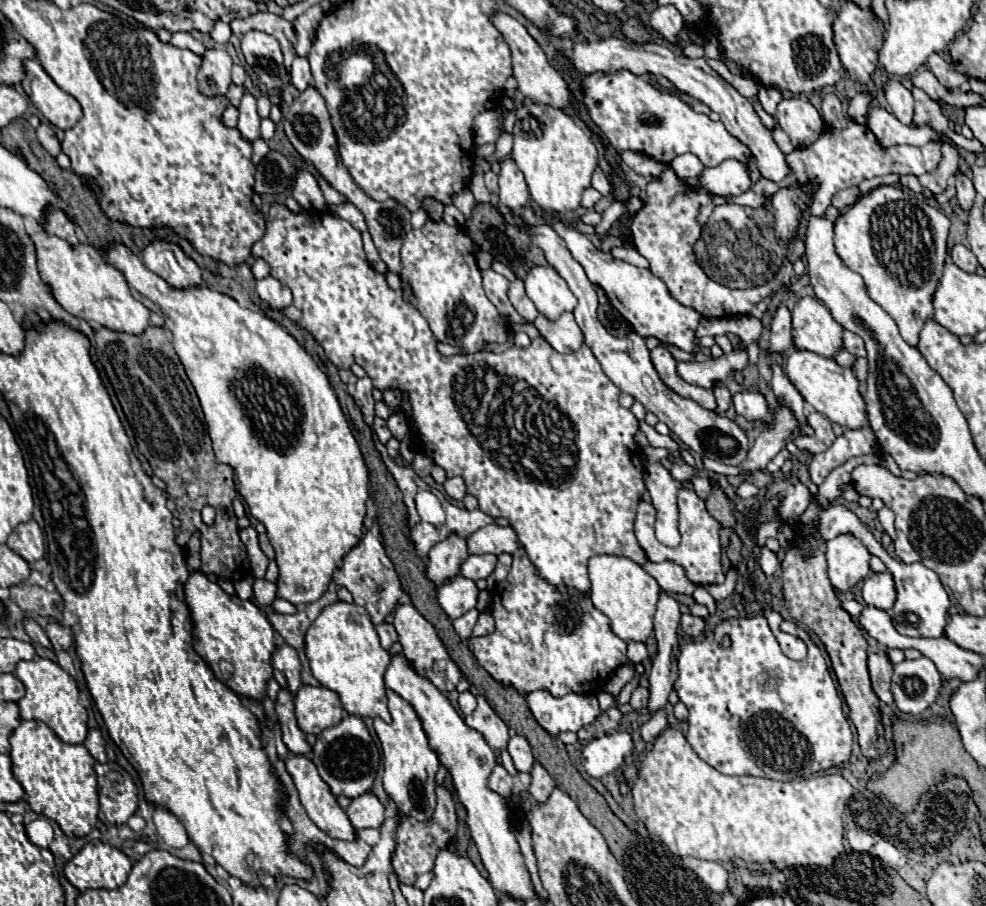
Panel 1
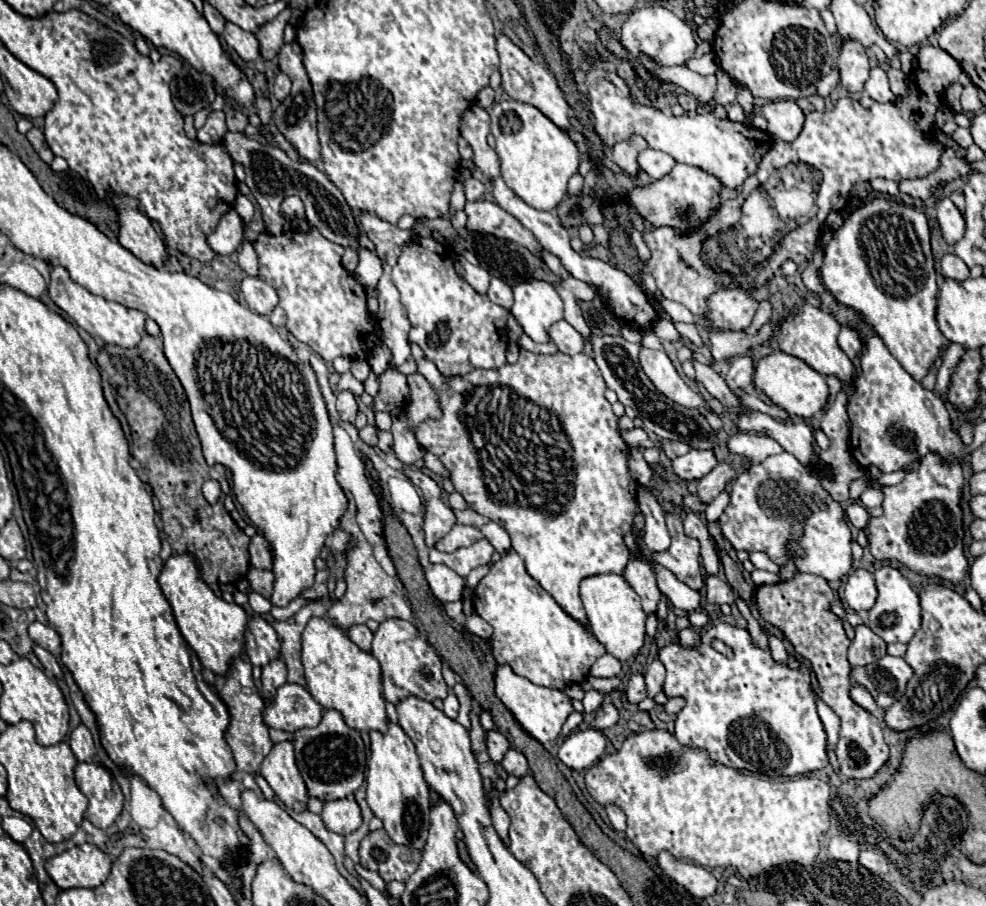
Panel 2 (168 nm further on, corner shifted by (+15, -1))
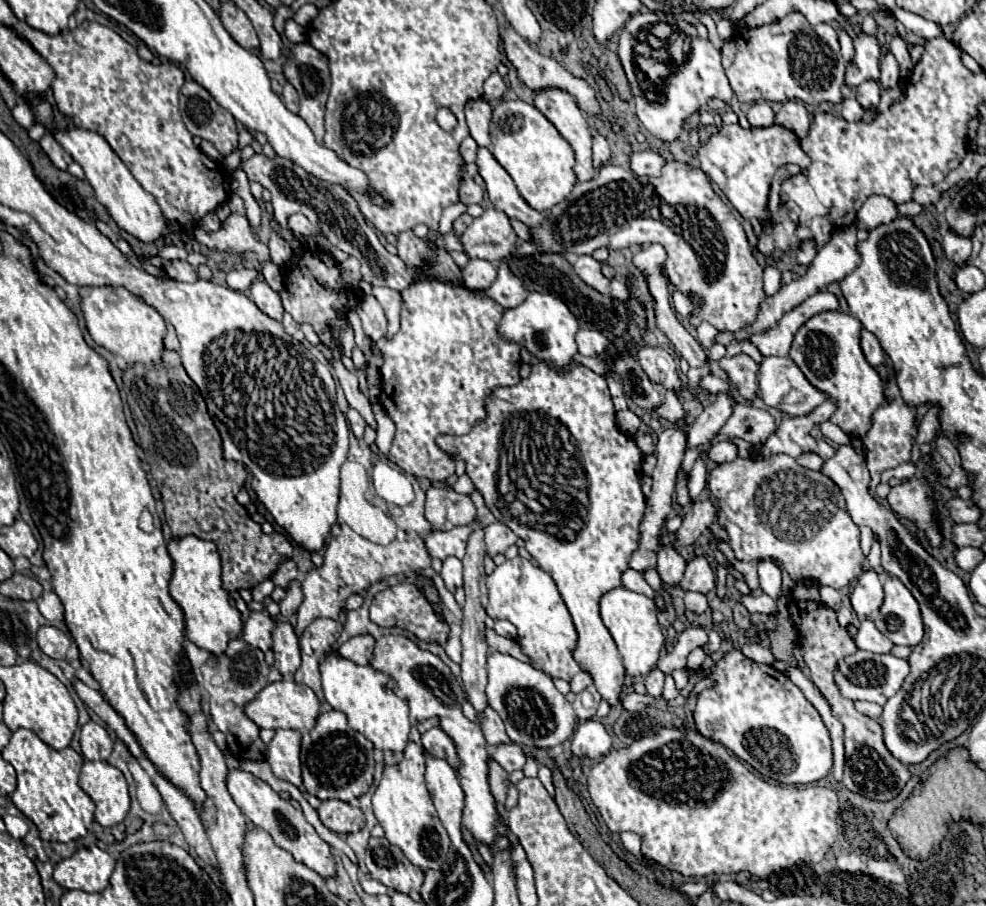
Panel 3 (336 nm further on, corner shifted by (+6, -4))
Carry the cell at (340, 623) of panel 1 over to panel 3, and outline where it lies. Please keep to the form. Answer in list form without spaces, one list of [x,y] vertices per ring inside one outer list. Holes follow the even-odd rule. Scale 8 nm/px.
[[[337,649],[329,651],[321,661],[319,661],[319,671],[321,671],[321,681],[323,681],[323,693],[327,703],[343,711],[347,715],[349,727],[363,733],[375,749],[381,751],[395,751],[401,753],[407,745],[409,737],[409,707],[407,703],[393,693],[393,689],[387,685],[389,675],[383,671],[373,669],[371,665],[357,665],[337,653]]]

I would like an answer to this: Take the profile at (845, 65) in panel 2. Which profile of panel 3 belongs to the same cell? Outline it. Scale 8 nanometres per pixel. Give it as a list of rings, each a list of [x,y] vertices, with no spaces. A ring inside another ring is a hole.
[[[863,81],[859,87],[857,87],[857,101],[863,105],[863,107],[871,107],[871,105],[877,105],[879,103],[879,95],[881,95],[881,87],[877,81]]]

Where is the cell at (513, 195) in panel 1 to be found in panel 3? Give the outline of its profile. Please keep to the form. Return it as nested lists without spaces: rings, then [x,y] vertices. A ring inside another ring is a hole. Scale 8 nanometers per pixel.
[[[475,99],[465,105],[465,117],[471,131],[471,137],[477,141],[479,147],[491,147],[489,125],[493,119],[493,109],[485,99]]]

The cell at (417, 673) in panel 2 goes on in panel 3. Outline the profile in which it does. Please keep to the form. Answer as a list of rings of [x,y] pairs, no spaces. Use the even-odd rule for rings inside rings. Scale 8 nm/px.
[[[383,635],[375,643],[375,653],[371,659],[371,665],[377,667],[377,671],[389,671],[389,677],[393,683],[393,691],[409,705],[409,721],[411,725],[417,725],[419,721],[425,721],[429,717],[439,717],[441,729],[455,741],[457,755],[461,759],[461,767],[457,771],[461,787],[465,791],[465,811],[463,811],[463,825],[473,833],[477,841],[483,841],[491,847],[493,839],[499,833],[497,823],[497,811],[495,801],[489,791],[487,783],[487,743],[483,737],[483,731],[479,723],[471,723],[461,713],[461,703],[465,699],[461,685],[453,677],[451,669],[431,651],[421,649],[415,641],[411,641],[405,635]]]

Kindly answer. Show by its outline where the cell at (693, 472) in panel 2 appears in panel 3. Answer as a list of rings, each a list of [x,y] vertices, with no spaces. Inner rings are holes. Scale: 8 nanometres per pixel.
[[[721,441],[721,443],[713,445],[713,447],[707,451],[707,457],[709,457],[713,463],[717,463],[717,465],[727,463],[727,461],[733,461],[733,459],[737,459],[737,447],[735,447],[733,443],[729,443],[729,441]]]

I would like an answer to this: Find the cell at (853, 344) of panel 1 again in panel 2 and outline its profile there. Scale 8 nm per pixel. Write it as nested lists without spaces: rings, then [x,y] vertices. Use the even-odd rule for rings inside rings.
[[[842,326],[840,336],[838,336],[838,344],[840,344],[840,348],[846,352],[846,356],[850,360],[856,360],[862,354],[862,350],[864,350],[860,334],[856,330],[852,330],[850,326]]]

